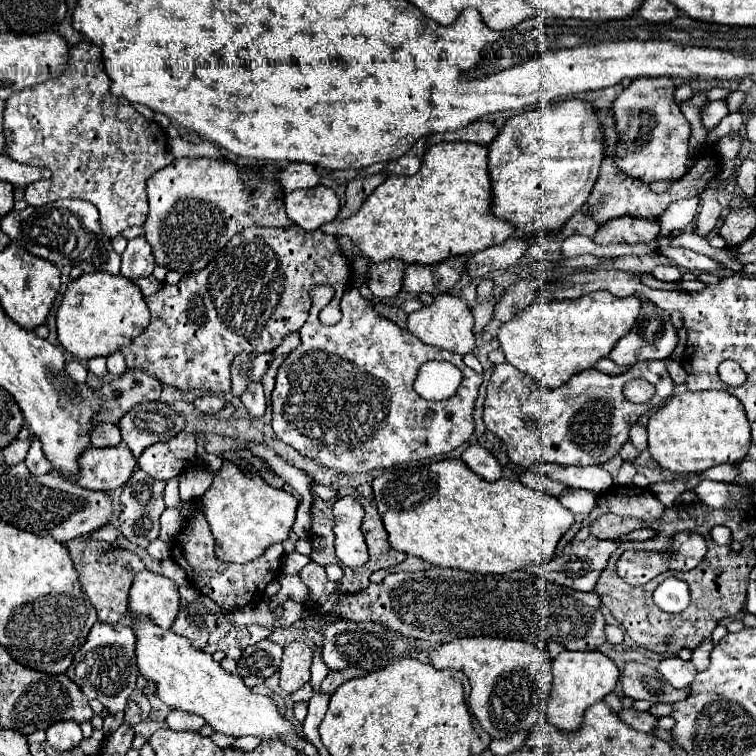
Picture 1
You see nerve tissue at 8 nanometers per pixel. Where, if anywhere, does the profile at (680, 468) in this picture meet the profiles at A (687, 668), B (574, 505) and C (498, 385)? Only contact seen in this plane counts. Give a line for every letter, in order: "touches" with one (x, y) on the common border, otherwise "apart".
A: apart
B: apart
C: touches (664, 403)

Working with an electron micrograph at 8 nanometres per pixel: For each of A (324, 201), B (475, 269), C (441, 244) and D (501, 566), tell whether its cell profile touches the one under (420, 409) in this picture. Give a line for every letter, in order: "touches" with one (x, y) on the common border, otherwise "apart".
A: apart
B: apart
C: apart
D: touches (398, 467)

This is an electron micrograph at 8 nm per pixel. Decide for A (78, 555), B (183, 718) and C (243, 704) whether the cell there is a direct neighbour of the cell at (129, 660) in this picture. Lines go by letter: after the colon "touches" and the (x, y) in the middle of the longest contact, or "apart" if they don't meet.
A: touches (107, 622)
B: apart
C: touches (134, 648)

